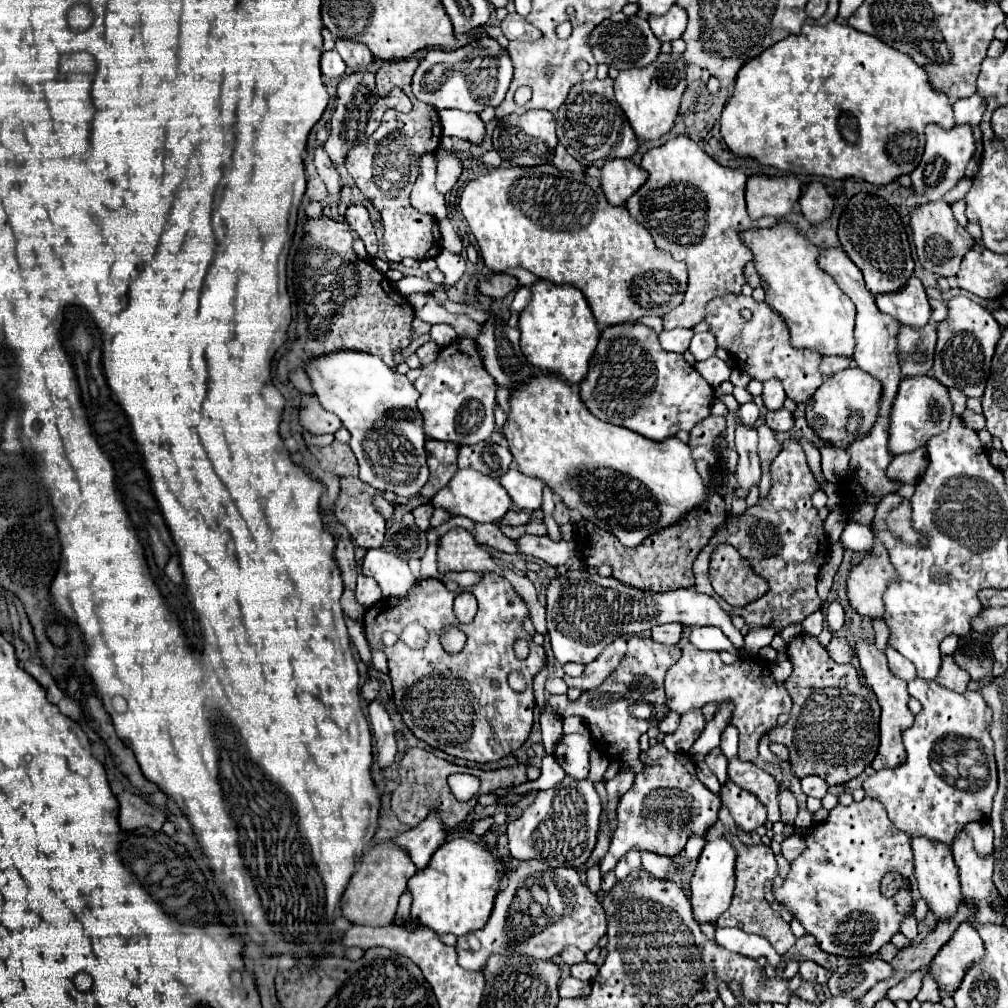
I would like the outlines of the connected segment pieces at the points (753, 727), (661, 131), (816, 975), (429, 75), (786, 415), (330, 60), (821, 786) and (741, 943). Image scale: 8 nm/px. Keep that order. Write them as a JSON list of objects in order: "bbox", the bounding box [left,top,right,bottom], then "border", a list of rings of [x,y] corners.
[{"bbox":[666,642,793,762],"border":[[[688,642],[682,648],[682,658],[666,672],[666,704],[670,710],[684,714],[692,708],[702,708],[708,702],[722,704],[724,700],[732,700],[736,706],[732,724],[740,730],[738,756],[740,760],[752,762],[758,756],[758,740],[762,738],[762,734],[772,730],[777,724],[778,716],[789,713],[793,706],[784,686],[774,684],[768,666],[770,664],[766,662],[754,660],[738,660],[728,666],[720,660],[718,652],[698,650]]]},{"bbox":[614,54,686,140],"border":[[[660,54],[656,62],[644,68],[622,70],[614,80],[616,100],[640,140],[658,140],[674,126],[686,86],[686,62],[672,54]]]},{"bbox":[800,962,830,984],"border":[[[800,962],[800,976],[806,982],[814,982],[814,984],[826,984],[830,978],[830,970],[814,964],[814,962]]]},{"bbox":[412,38,512,112],"border":[[[478,38],[454,52],[430,50],[412,80],[412,92],[418,100],[434,106],[436,110],[456,108],[464,112],[482,112],[488,106],[500,106],[512,82],[512,60],[508,52],[492,38]]]},{"bbox":[766,408,794,432],"border":[[[786,408],[768,410],[768,412],[766,412],[766,424],[768,424],[774,432],[788,432],[788,430],[794,426],[794,418],[792,418],[792,412],[788,412]]]},{"bbox":[320,50,346,78],"border":[[[336,50],[322,52],[320,68],[322,68],[322,74],[324,74],[326,78],[342,78],[344,72],[346,72],[346,64],[344,64],[344,60],[338,56]]]},{"bbox":[802,776,828,798],"border":[[[806,776],[806,778],[802,778],[802,790],[806,796],[824,798],[828,792],[828,784],[826,784],[826,780],[822,780],[818,776]]]},{"bbox":[716,928,782,970],"border":[[[716,928],[716,942],[730,950],[730,952],[738,952],[742,956],[750,956],[754,960],[758,958],[766,958],[766,962],[776,970],[782,956],[776,954],[776,950],[772,948],[772,944],[762,938],[762,936],[754,936],[754,934],[746,934],[738,928]]]}]

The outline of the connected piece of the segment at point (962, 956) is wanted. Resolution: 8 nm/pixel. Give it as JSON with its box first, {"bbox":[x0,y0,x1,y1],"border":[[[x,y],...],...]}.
{"bbox":[930,922,984,992],"border":[[[970,922],[962,924],[954,936],[942,946],[938,956],[930,962],[930,974],[940,990],[954,992],[970,964],[984,956],[984,944]]]}

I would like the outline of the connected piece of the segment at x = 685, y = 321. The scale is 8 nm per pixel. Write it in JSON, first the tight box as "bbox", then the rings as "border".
{"bbox":[626,136,754,328],"border":[[[676,136],[666,144],[648,150],[642,156],[640,166],[650,174],[646,184],[630,196],[626,202],[628,212],[652,234],[660,250],[670,252],[676,260],[684,260],[688,266],[688,290],[682,306],[674,308],[664,316],[664,328],[694,328],[706,316],[706,304],[716,296],[740,294],[744,280],[744,266],[752,260],[752,252],[742,244],[736,226],[754,226],[754,220],[746,212],[744,202],[734,202],[734,188],[746,186],[746,174],[738,168],[724,168],[710,158],[694,140],[688,136]]]}

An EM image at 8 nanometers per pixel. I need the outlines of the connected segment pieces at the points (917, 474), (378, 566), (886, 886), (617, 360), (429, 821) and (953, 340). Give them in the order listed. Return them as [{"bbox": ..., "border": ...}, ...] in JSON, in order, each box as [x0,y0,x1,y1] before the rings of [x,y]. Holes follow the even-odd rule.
[{"bbox":[886,448,926,484],"border":[[[918,448],[910,454],[900,454],[894,456],[894,460],[890,462],[890,468],[886,472],[886,476],[890,480],[898,480],[900,484],[916,484],[916,480],[922,478],[924,470],[926,470],[926,448]]]},{"bbox":[362,548,416,598],"border":[[[370,548],[362,560],[362,568],[366,576],[376,578],[386,598],[406,596],[416,582],[408,568],[408,562],[392,552],[386,552],[384,548]]]},{"bbox":[880,872,904,894],"border":[[[890,872],[882,878],[882,884],[880,884],[880,890],[882,894],[896,894],[900,890],[900,886],[904,884],[904,880],[900,878],[900,874],[896,872]]]},{"bbox":[580,324,714,440],"border":[[[618,324],[602,330],[588,374],[580,382],[580,398],[596,418],[624,426],[650,440],[662,440],[676,436],[678,430],[690,432],[704,420],[710,414],[714,390],[682,354],[662,350],[654,332],[636,324]],[[626,344],[634,348],[622,352],[620,348]]]},{"bbox":[394,814,446,868],"border":[[[430,814],[422,824],[394,838],[394,844],[398,844],[402,850],[408,852],[416,868],[424,868],[444,840],[446,840],[446,830],[440,818],[436,814]]]},{"bbox":[934,296,1002,398],"border":[[[956,296],[948,302],[950,318],[938,324],[938,344],[934,354],[934,378],[948,388],[958,388],[964,396],[980,398],[990,376],[992,356],[1002,336],[1000,324],[994,316],[972,302],[970,298]]]}]

